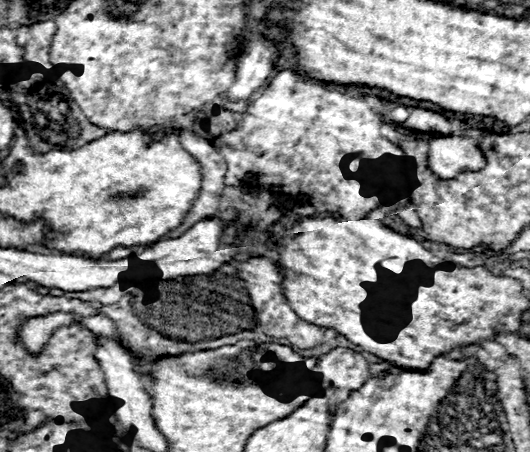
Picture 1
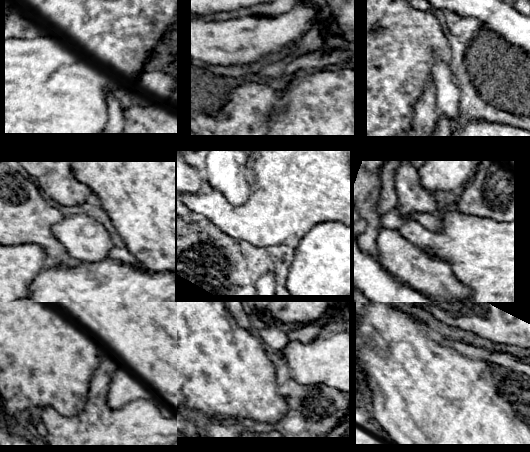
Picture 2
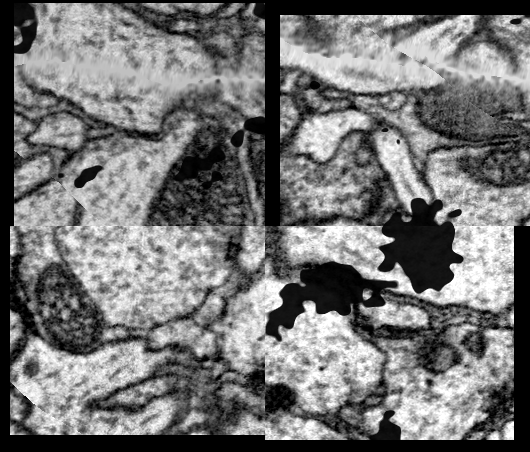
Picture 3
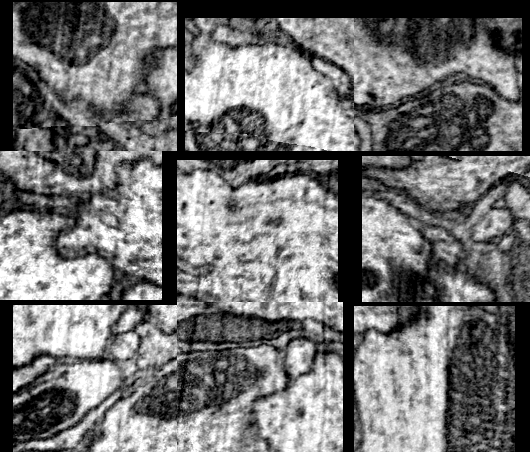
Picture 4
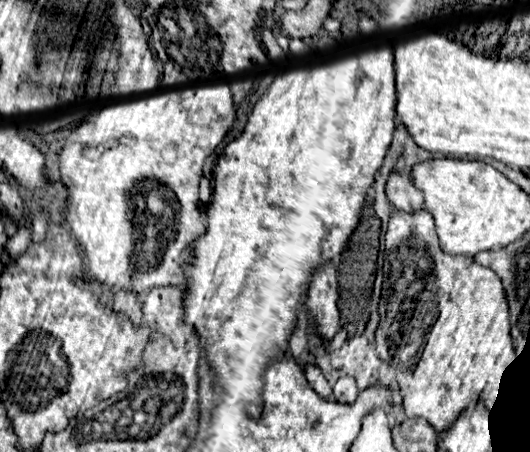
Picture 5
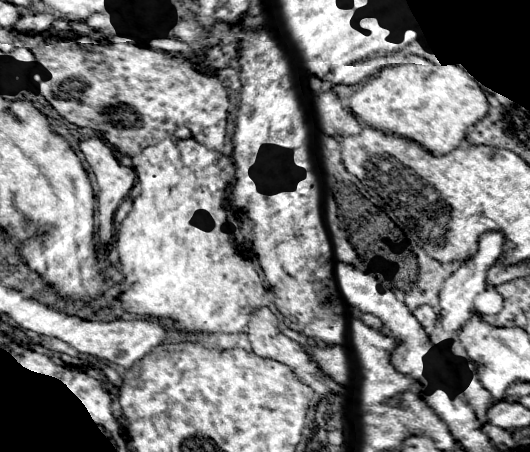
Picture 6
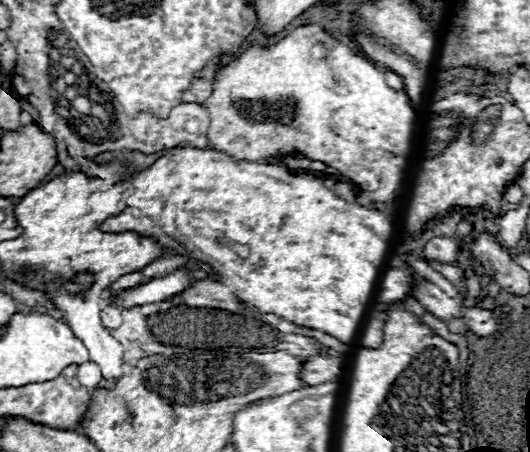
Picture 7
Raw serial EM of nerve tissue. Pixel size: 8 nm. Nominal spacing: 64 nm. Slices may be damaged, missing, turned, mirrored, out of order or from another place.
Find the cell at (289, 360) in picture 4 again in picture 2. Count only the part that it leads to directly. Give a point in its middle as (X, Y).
(85, 240)

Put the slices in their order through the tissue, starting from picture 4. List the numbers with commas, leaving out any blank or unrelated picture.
4, 5, 7, 6, 3, 1, 2

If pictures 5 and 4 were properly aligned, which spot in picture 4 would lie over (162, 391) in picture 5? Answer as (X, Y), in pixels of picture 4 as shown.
(78, 156)

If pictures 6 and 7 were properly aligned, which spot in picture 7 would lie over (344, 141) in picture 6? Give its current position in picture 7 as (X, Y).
(312, 364)

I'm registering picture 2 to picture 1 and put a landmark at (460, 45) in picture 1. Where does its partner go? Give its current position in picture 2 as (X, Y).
(168, 327)

